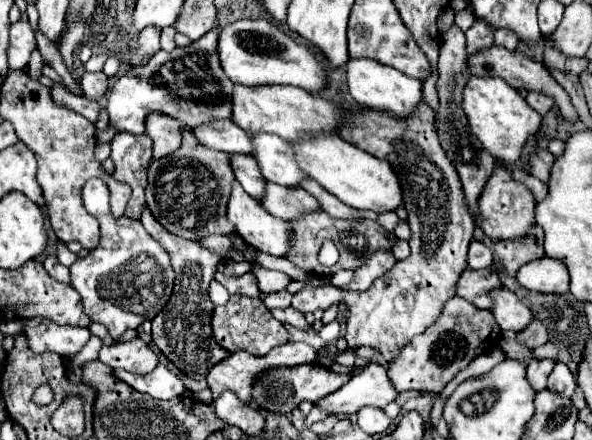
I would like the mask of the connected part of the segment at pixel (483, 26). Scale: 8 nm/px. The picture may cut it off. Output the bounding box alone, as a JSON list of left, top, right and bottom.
[465,19,493,55]

